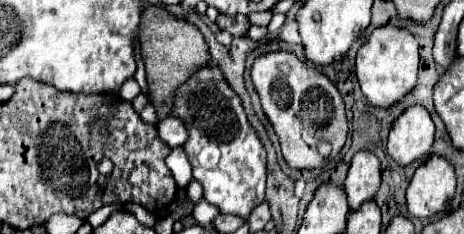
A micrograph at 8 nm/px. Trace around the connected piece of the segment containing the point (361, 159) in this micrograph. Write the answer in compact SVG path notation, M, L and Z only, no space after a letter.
M358 152L352 158L344 192L348 196L350 210L358 210L360 204L374 200L376 192L380 190L380 160L372 152Z

